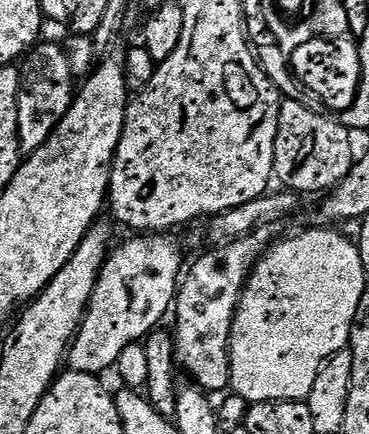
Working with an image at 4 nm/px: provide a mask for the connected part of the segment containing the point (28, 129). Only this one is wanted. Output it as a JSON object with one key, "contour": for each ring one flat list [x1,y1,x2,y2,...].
{"contour":[[52,42,37,43,25,55,20,66,20,92,19,92,19,132,17,138,23,155,33,154,54,128,61,122,62,116,72,107,75,98,76,81,69,63,67,51]]}

